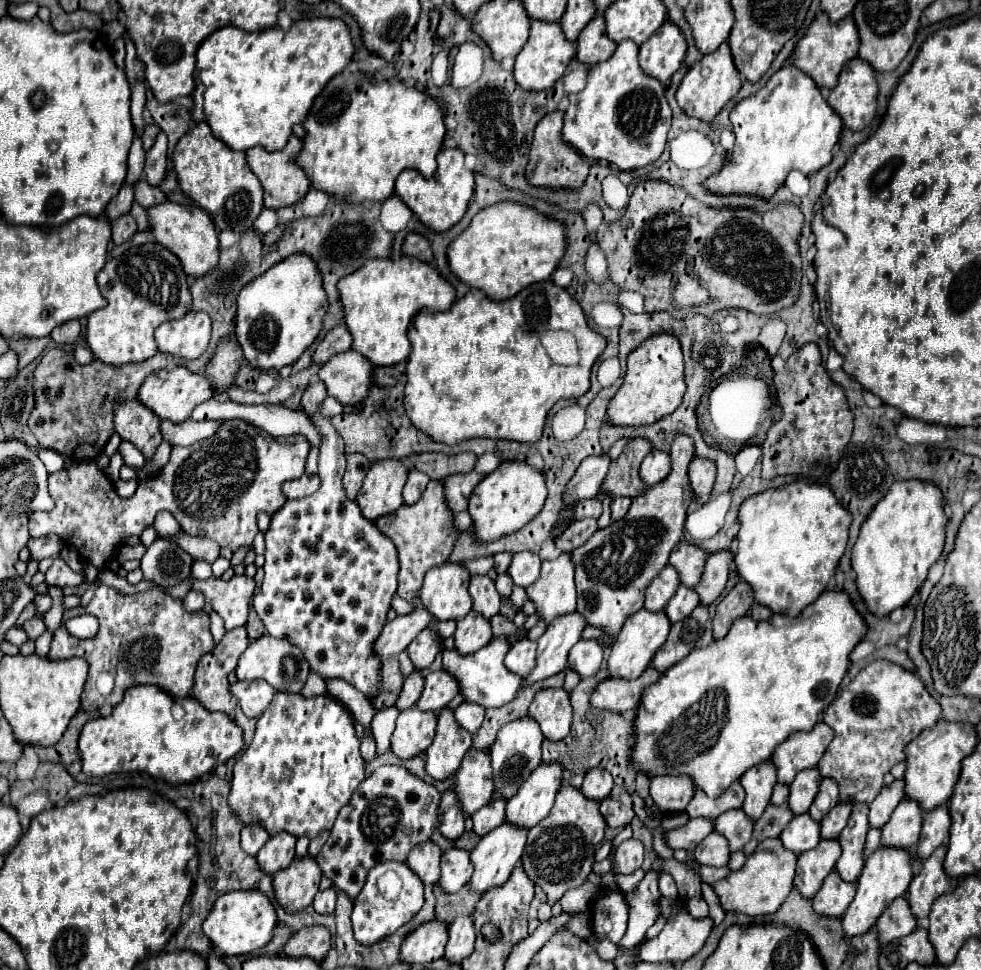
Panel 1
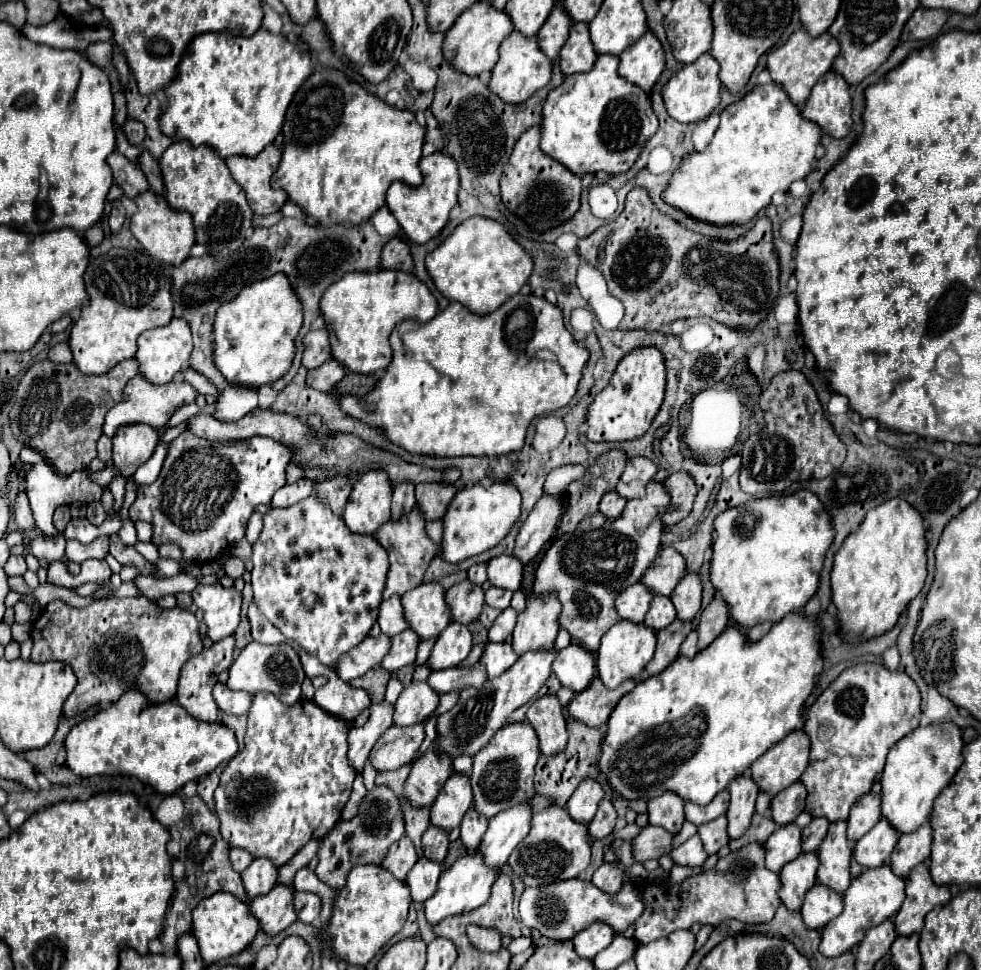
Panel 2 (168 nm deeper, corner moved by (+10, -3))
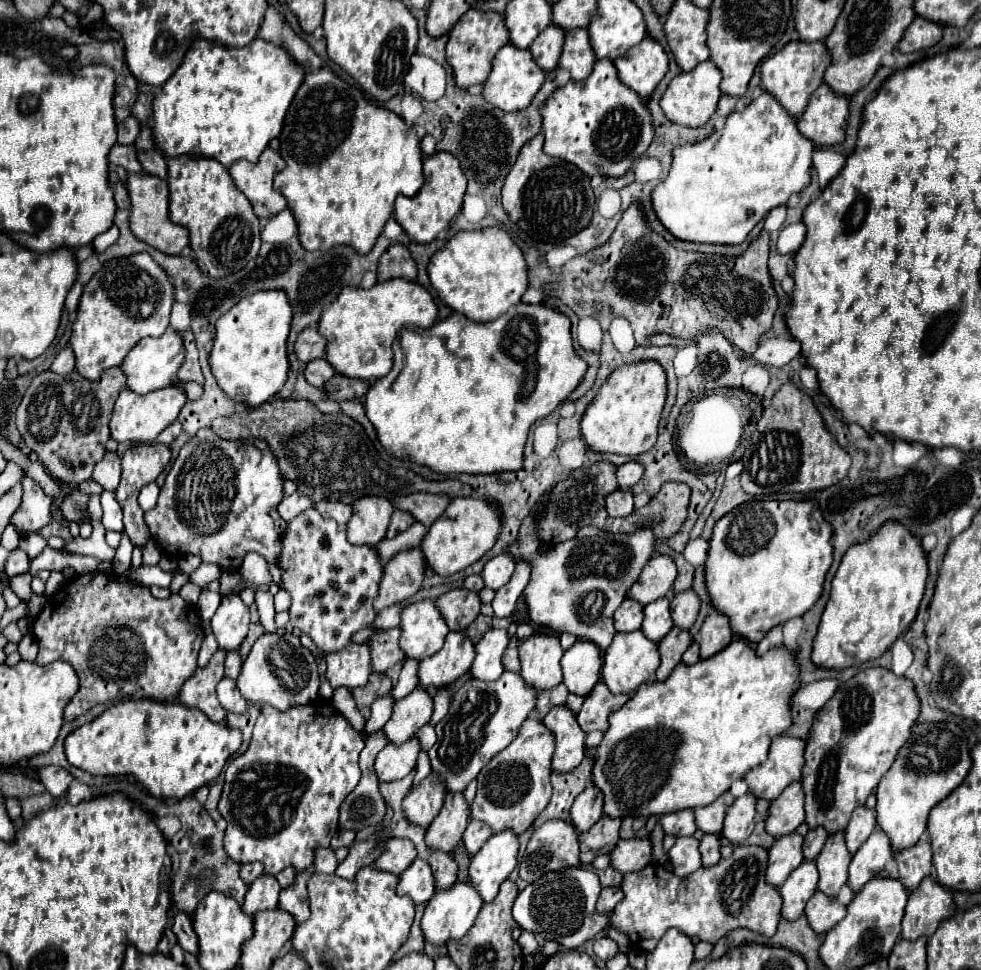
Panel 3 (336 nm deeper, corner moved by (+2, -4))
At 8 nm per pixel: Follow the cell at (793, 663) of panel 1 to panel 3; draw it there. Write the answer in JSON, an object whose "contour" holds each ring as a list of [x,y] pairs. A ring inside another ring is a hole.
{"contour":[[[736,638],[722,652],[718,652],[706,660],[700,660],[690,666],[680,662],[674,668],[674,672],[668,676],[668,680],[664,680],[664,682],[642,684],[620,710],[610,714],[610,718],[608,718],[610,728],[604,734],[604,738],[598,746],[598,752],[596,752],[594,784],[604,794],[604,812],[614,818],[626,818],[626,816],[644,816],[646,818],[650,814],[666,814],[666,812],[676,812],[676,810],[684,810],[684,808],[698,808],[698,806],[712,804],[722,792],[726,792],[730,788],[730,784],[734,780],[744,778],[746,772],[750,772],[752,768],[762,764],[766,760],[770,742],[792,726],[792,696],[796,692],[798,678],[800,678],[800,664],[798,664],[794,652],[786,650],[784,646],[778,646],[778,648],[768,650],[764,656],[758,656],[756,650],[752,648],[752,644],[748,644],[742,638]]]}

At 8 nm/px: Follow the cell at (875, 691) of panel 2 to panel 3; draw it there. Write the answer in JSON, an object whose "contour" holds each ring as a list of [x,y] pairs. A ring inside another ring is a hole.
{"contour":[[[866,668],[840,684],[836,694],[818,710],[812,734],[806,744],[806,768],[802,770],[802,788],[806,794],[806,824],[810,828],[824,826],[830,834],[844,830],[850,822],[852,810],[862,806],[876,790],[880,778],[894,764],[898,750],[908,742],[912,724],[920,716],[920,698],[914,684],[904,676],[894,676],[888,668]]]}

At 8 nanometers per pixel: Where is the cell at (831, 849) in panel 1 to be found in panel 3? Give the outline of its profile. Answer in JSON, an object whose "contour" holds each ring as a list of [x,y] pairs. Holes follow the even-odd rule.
{"contour":[[[804,860],[796,870],[790,872],[784,886],[780,888],[780,894],[784,898],[782,918],[796,920],[804,912],[806,902],[814,896],[816,886],[818,886],[818,868],[814,862]]]}

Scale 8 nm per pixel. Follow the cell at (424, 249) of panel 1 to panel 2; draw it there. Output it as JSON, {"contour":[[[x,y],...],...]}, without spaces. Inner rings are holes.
{"contour":[[[392,237],[392,239],[384,245],[384,249],[382,249],[380,267],[382,267],[382,269],[396,269],[396,271],[412,273],[414,261],[412,261],[412,255],[410,255],[408,245],[406,245],[402,239]]]}

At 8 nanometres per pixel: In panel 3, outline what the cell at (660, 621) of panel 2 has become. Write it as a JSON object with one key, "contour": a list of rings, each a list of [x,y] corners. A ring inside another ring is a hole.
{"contour":[[[658,598],[650,604],[646,604],[642,632],[650,640],[654,640],[654,642],[662,640],[662,636],[666,636],[666,632],[670,632],[672,626],[674,626],[674,622],[672,622],[672,614],[670,614],[670,598]]]}

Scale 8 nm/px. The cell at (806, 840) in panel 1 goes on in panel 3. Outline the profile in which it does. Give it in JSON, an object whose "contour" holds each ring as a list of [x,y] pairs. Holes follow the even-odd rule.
{"contour":[[[798,832],[776,838],[774,846],[770,848],[770,862],[768,862],[768,870],[766,870],[766,880],[772,886],[780,888],[784,884],[786,876],[804,862],[802,842],[804,842],[804,838]]]}

